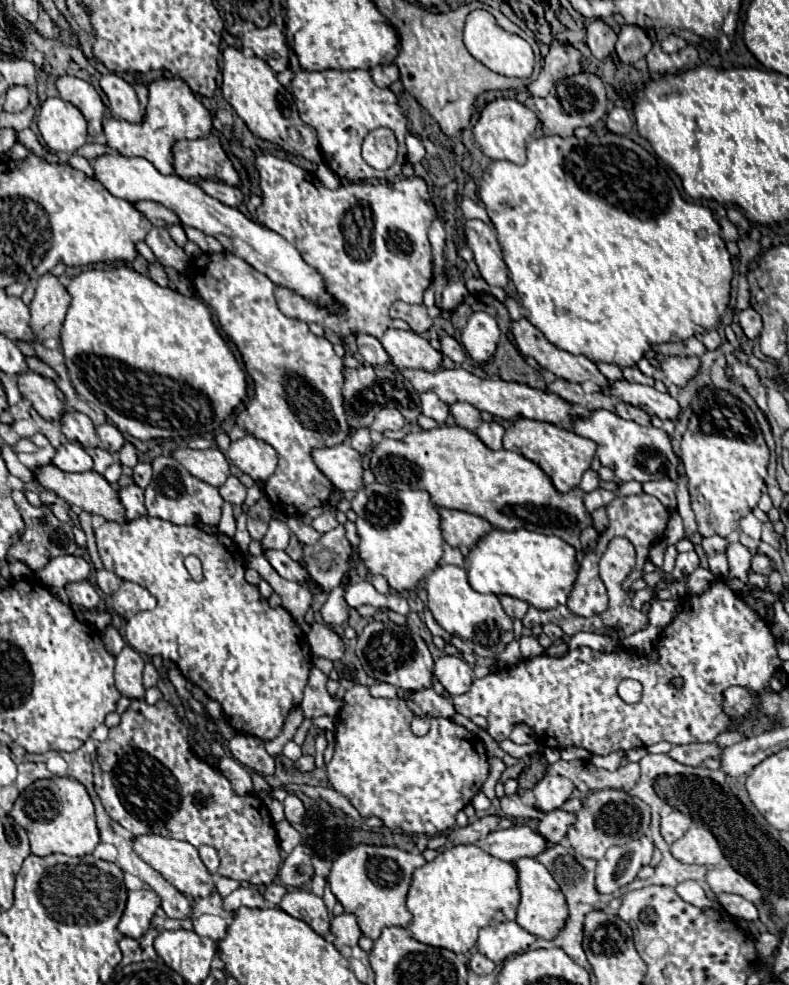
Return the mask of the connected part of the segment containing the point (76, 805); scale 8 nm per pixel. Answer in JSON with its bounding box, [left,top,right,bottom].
[10,776,100,856]

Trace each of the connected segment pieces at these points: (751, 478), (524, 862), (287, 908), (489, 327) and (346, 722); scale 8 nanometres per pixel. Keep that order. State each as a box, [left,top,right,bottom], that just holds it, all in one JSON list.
[[682,388,770,538],[516,858,568,940],[280,890,330,936],[460,312,500,366],[326,684,488,836]]

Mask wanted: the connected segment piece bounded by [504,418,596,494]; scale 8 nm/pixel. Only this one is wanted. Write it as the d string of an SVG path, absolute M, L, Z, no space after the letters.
M518 418L504 434L504 450L522 454L530 462L538 464L560 494L566 494L580 484L582 474L590 468L590 462L594 458L594 448L596 444L588 438L582 438L574 432L566 432L566 428L560 428L556 424L528 418Z

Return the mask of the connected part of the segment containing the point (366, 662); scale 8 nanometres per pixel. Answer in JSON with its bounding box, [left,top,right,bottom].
[356,620,432,690]

